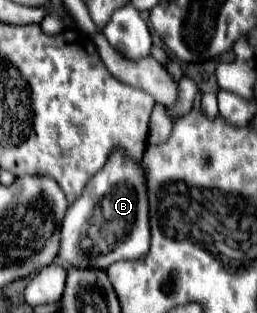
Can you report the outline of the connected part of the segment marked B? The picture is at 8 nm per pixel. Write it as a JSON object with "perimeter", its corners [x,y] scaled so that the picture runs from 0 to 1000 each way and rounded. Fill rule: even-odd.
{"perimeter":[[[447,482],[409,540],[339,585],[323,629],[307,629],[245,693],[237,783],[222,808],[230,853],[253,866],[276,853],[416,859],[447,834],[556,821],[580,776],[588,744],[572,719],[572,623],[549,527],[494,508],[479,482]]]}

